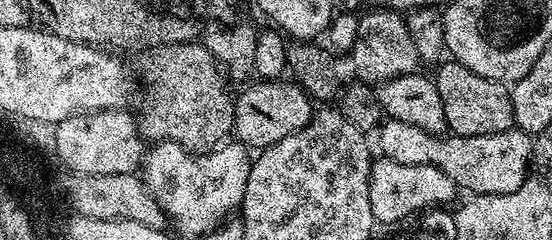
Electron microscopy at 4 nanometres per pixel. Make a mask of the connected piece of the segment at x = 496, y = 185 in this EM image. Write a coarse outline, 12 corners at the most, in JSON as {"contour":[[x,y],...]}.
{"contour":[[387,119],[387,159],[432,165],[473,195],[513,193],[533,137],[439,136]]}

